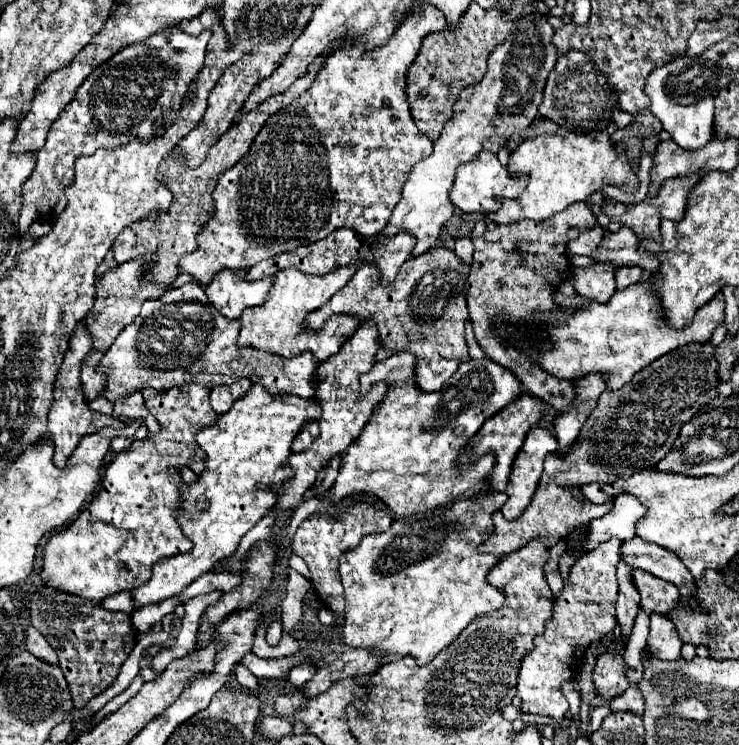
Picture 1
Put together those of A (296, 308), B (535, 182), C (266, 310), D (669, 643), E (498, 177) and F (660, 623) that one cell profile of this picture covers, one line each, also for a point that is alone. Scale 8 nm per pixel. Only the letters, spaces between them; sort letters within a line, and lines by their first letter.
A C
B
D F
E

